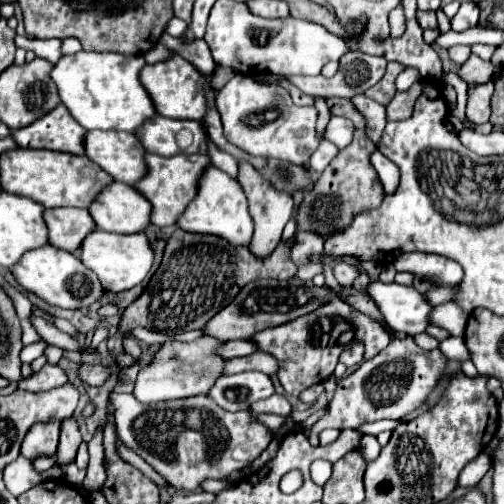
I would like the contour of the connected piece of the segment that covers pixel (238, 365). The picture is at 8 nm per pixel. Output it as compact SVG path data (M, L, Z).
M260 351L260 353L254 353L254 355L230 359L226 363L226 375L242 373L242 371L262 371L262 373L268 373L268 375L276 375L278 373L278 359L270 353Z

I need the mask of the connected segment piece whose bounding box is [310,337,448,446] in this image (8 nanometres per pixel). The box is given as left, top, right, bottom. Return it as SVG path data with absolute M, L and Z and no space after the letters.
M414 337L394 339L386 349L382 349L376 357L364 361L354 373L342 377L336 385L334 397L330 401L328 413L317 421L310 429L311 445L318 446L318 435L322 429L356 429L362 423L372 423L380 419L400 419L408 413L416 411L420 405L436 389L438 381L444 377L448 365L448 357L440 351L424 351L416 345Z

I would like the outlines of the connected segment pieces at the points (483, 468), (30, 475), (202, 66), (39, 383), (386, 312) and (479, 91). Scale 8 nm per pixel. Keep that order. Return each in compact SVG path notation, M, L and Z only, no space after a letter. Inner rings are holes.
M480 453L474 461L470 461L462 469L462 473L458 477L458 487L474 487L486 475L488 469L490 469L490 459L484 453Z
M20 455L16 461L12 461L10 465L6 465L6 469L4 469L6 489L8 489L14 497L26 493L26 491L32 489L34 485L42 483L42 479L50 479L50 477L60 477L60 467L54 465L52 469L48 469L48 471L44 471L44 473L40 475L40 473L36 473L36 471L32 469L32 463L30 463L28 459L24 459L22 455Z
M164 33L160 37L160 43L170 47L172 51L180 53L186 61L190 61L202 75L208 75L216 69L216 63L212 59L212 53L210 53L210 47L204 39L192 39L192 41L186 41L184 37L170 37L168 33Z
M44 365L38 373L30 375L28 379L18 382L19 389L28 389L28 391L50 391L54 387L62 387L66 383L66 373L58 365Z
M376 281L368 287L368 293L394 331L418 335L430 325L430 313L434 307L414 287Z
M482 83L468 91L468 105L466 115L470 121L484 125L490 119L490 97L494 91L494 83Z

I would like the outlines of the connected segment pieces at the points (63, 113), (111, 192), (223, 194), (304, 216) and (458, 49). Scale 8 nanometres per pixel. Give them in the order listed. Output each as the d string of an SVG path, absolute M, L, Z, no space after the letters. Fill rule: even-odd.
M58 105L46 117L28 125L26 129L14 131L14 139L20 147L28 149L52 149L72 155L86 155L86 129L74 121L70 111L64 105Z
M116 181L90 205L90 215L102 231L142 233L150 225L152 205L134 187Z
M210 165L202 175L202 185L198 189L198 197L186 207L182 217L178 219L178 227L190 233L216 235L224 237L230 245L248 245L254 231L254 221L248 211L248 199L238 179Z
M328 99L328 107L332 115L342 115L354 121L356 135L354 135L354 141L346 149L340 150L336 159L332 159L332 163L322 171L316 185L304 193L302 203L294 211L294 221L300 231L312 231L322 237L346 229L352 223L352 215L360 215L364 211L376 209L382 205L382 199L384 199L382 183L378 179L376 169L370 163L370 155L374 153L376 147L364 135L364 117L356 111L356 107L348 99L346 101Z
M454 45L454 47L448 49L448 53L450 53L450 57L452 57L456 63L462 65L462 63L468 59L468 55L470 55L470 47L466 47L466 45Z

